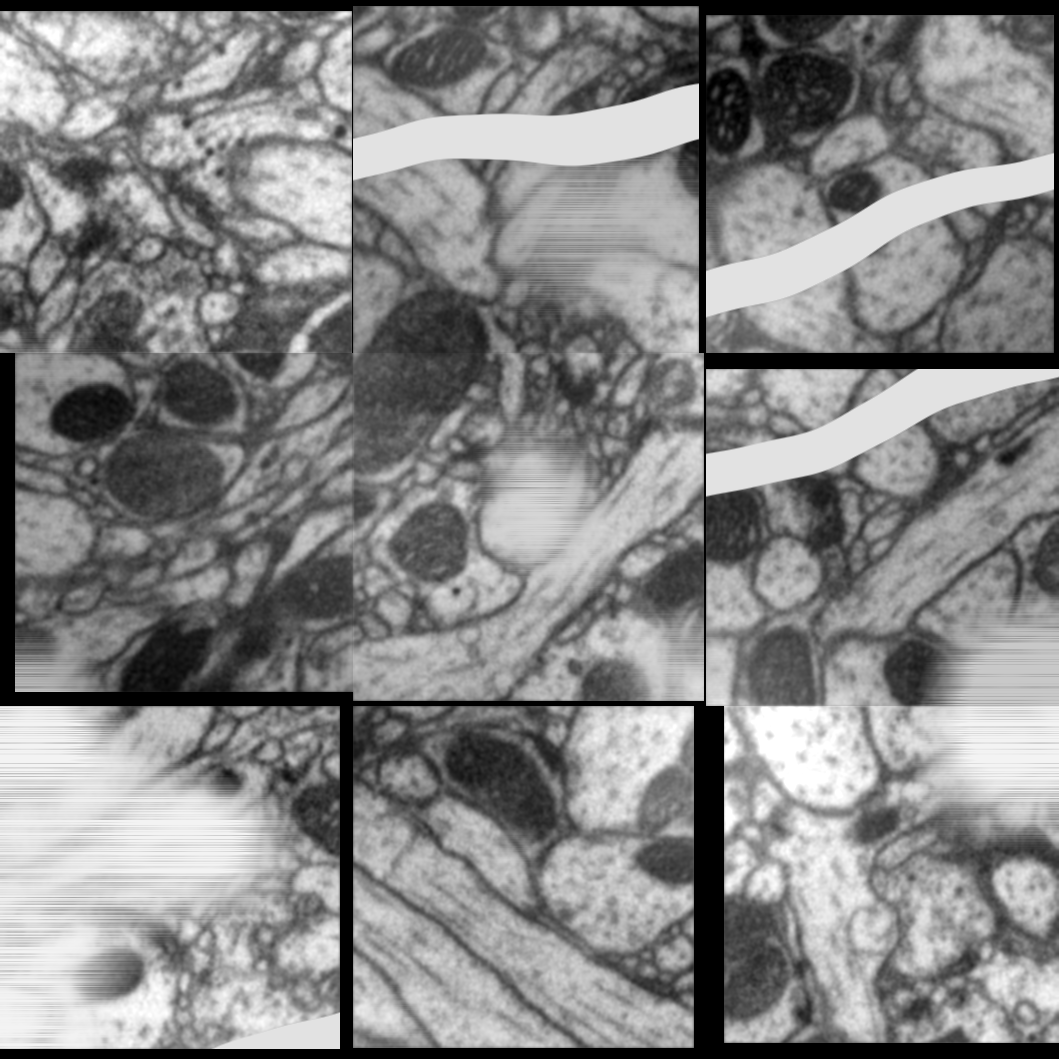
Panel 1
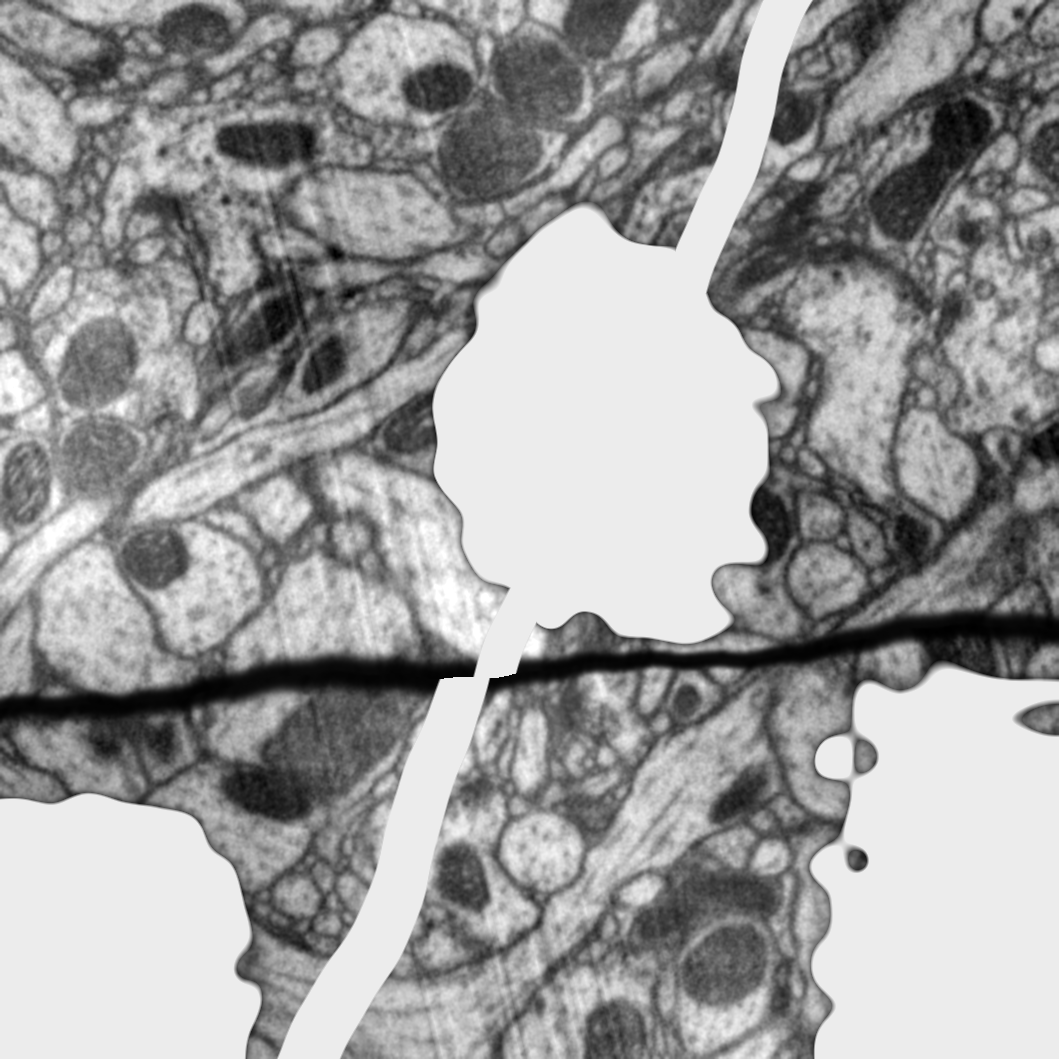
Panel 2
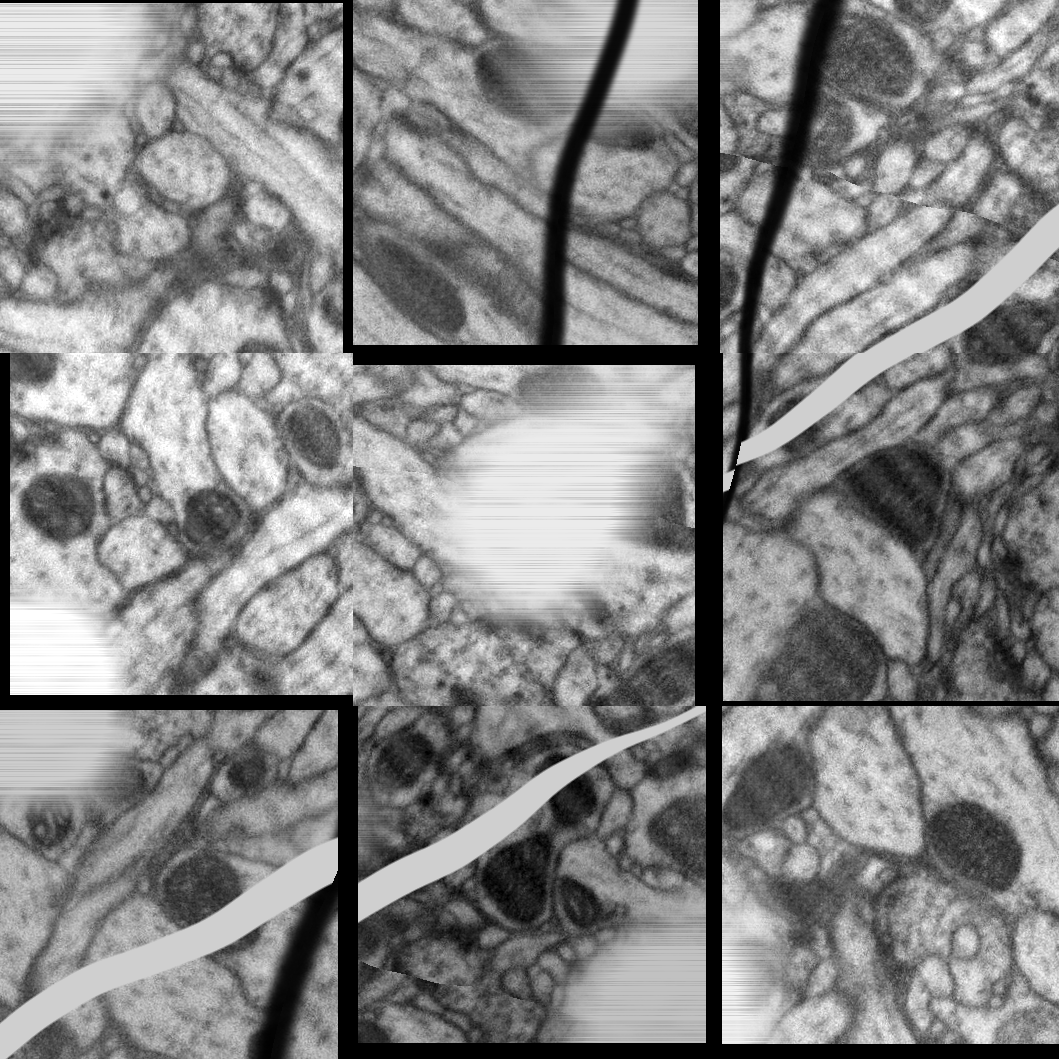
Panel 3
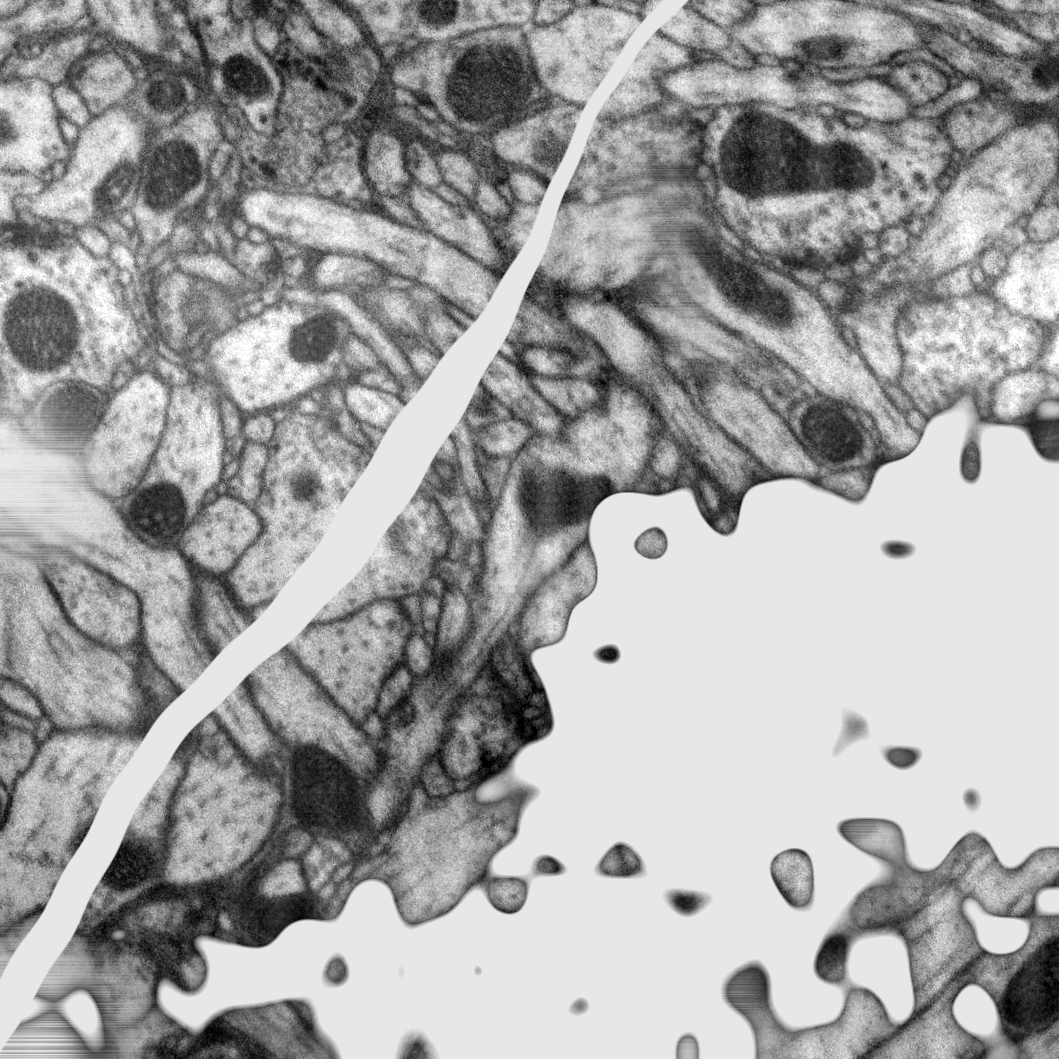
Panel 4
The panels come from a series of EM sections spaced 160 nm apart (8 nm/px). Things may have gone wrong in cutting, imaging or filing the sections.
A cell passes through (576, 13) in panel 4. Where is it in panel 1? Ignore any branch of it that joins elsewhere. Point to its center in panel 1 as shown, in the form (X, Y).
(48, 399)

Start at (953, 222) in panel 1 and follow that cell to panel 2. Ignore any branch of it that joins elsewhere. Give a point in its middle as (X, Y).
(232, 521)

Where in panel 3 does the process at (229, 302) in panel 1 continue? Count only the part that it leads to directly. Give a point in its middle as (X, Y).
(575, 684)

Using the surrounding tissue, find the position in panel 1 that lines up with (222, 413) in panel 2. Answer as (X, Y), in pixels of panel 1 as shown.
(935, 54)

